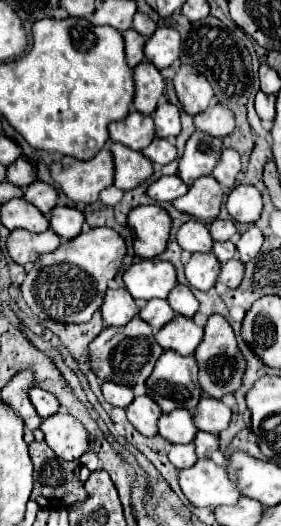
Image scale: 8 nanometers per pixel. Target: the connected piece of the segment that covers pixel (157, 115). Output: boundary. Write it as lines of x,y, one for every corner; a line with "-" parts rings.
160,102
152,114
156,136
158,138
174,138
180,132
180,112
170,102

